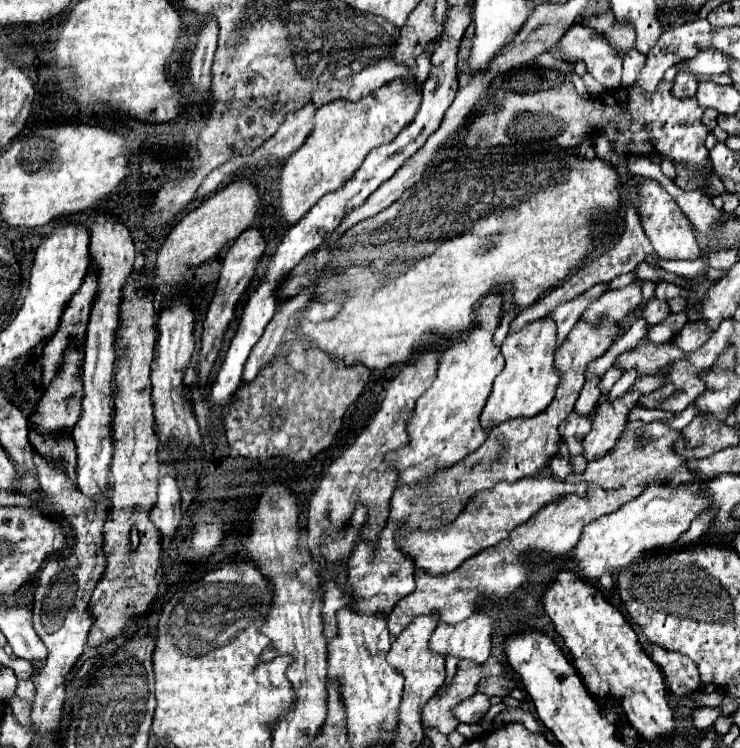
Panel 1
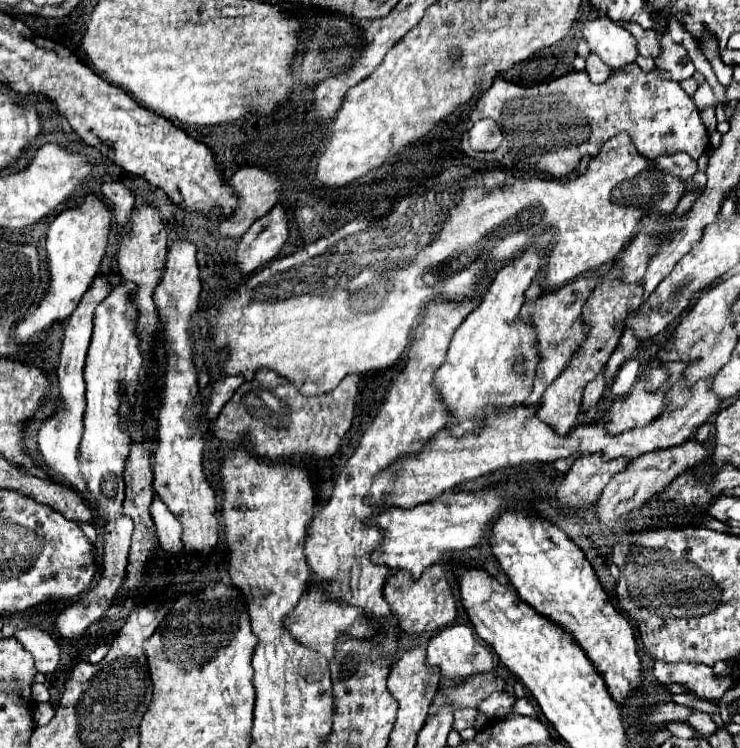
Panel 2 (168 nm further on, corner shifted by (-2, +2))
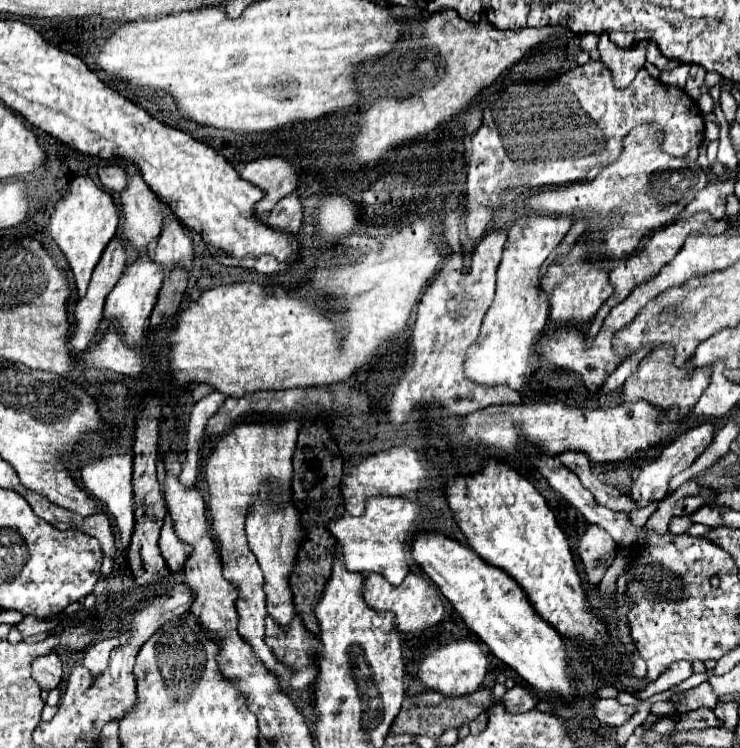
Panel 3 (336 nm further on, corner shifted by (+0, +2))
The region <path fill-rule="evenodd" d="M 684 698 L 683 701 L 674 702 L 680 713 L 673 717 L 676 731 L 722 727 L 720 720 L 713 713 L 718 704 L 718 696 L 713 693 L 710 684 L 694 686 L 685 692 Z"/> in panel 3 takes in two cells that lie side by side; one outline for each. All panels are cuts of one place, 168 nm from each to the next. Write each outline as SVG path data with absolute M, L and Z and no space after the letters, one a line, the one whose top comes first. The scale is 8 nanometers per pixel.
M702 683L685 692L683 701L676 701L674 705L679 713L684 713L698 708L714 708L718 704L718 696L713 693L710 684Z
M698 708L698 710L691 710L678 714L673 717L676 721L676 731L683 732L691 729L705 729L712 727L722 727L720 720L718 720L710 708Z

